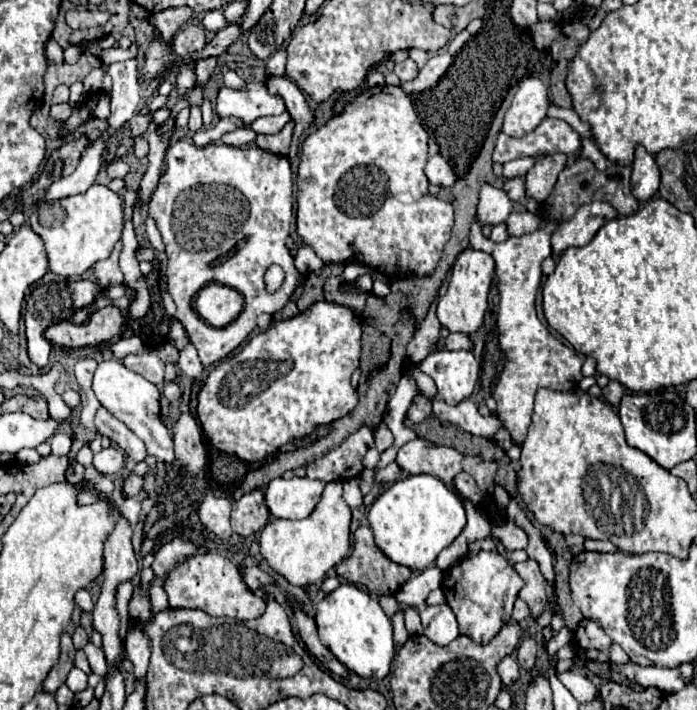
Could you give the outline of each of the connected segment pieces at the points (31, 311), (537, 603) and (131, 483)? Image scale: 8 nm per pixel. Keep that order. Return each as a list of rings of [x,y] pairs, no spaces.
[[[77,281],[77,283],[47,283],[47,285],[39,285],[29,301],[27,301],[27,307],[25,307],[25,335],[27,335],[27,353],[29,353],[29,359],[39,367],[39,369],[45,369],[49,367],[49,357],[51,357],[51,343],[47,343],[45,339],[45,329],[59,323],[59,321],[65,321],[73,315],[73,301],[75,301],[75,309],[83,309],[83,307],[91,307],[97,293],[101,289],[91,283],[91,281]]]
[[[527,559],[525,563],[515,563],[513,569],[525,581],[525,587],[521,589],[519,597],[529,605],[531,619],[537,619],[545,611],[545,607],[549,603],[549,593],[547,593],[545,577],[541,575],[539,565],[537,565],[535,559]]]
[[[129,477],[125,481],[125,487],[123,487],[123,499],[129,499],[129,497],[135,497],[139,491],[141,491],[141,477]]]

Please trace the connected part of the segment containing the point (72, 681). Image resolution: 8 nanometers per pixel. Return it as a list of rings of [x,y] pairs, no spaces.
[[[73,669],[71,675],[67,677],[67,687],[73,691],[73,693],[79,693],[79,691],[85,691],[87,689],[87,675],[79,669]]]

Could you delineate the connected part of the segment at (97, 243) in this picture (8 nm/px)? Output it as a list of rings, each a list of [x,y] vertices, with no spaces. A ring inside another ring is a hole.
[[[91,185],[87,193],[65,197],[61,201],[51,201],[51,203],[37,203],[31,219],[29,219],[31,229],[43,239],[45,249],[47,249],[47,259],[49,259],[49,269],[55,275],[61,275],[65,279],[81,277],[87,269],[91,269],[97,261],[107,259],[115,247],[115,243],[121,239],[121,229],[123,229],[123,201],[117,193],[109,191],[105,185]]]

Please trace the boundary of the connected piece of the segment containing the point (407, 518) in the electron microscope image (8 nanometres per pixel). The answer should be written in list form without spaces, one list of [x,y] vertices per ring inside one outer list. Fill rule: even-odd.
[[[409,475],[395,481],[387,491],[383,491],[369,509],[369,523],[375,533],[375,545],[395,563],[409,567],[411,571],[421,571],[435,563],[437,555],[449,547],[465,527],[465,507],[459,495],[449,489],[441,479],[433,475]]]

